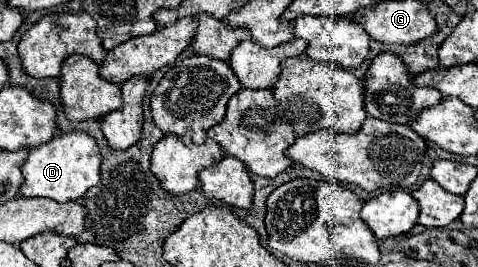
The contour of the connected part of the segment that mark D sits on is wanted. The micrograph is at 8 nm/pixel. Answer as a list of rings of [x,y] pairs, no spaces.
[[[60,133],[52,141],[28,149],[22,173],[24,183],[20,187],[20,197],[46,197],[58,203],[78,201],[100,181],[100,149],[88,133]]]

